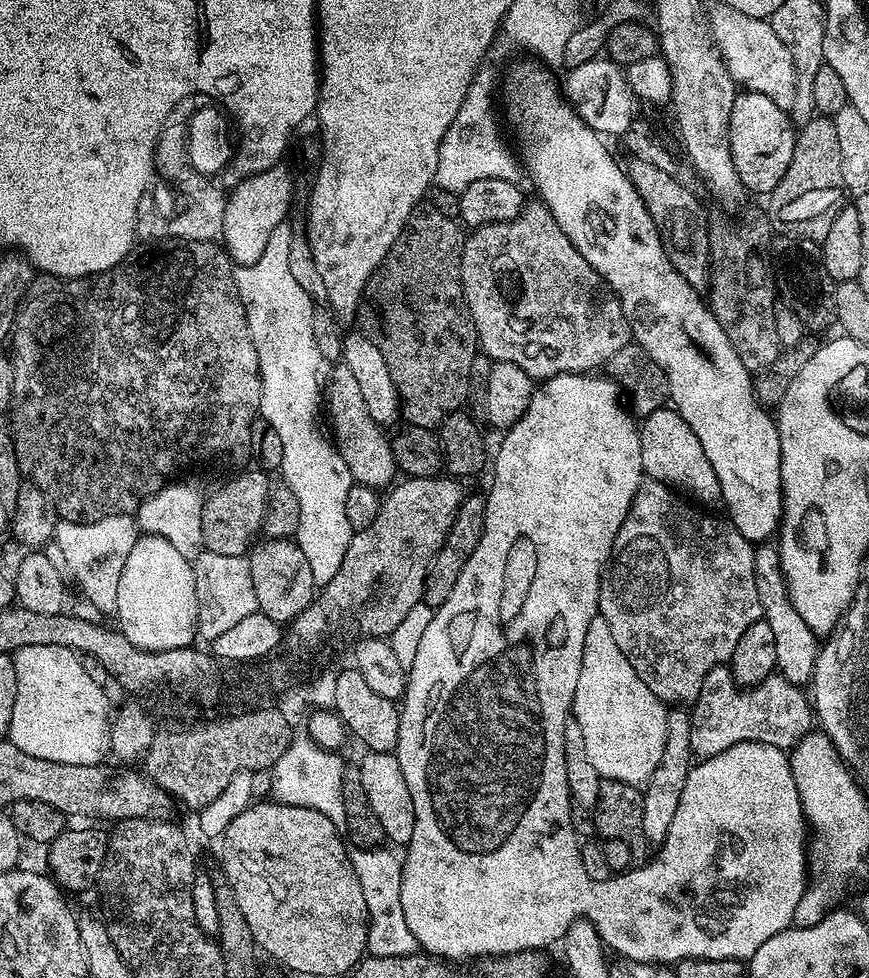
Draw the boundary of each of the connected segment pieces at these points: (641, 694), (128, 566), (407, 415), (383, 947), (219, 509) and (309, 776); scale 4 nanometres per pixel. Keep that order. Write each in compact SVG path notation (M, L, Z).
M597 614L586 630L582 650L582 670L570 705L570 716L577 720L590 761L601 778L643 786L654 774L664 753L664 731L669 709L638 678L634 666L618 650L610 626Z
M144 534L130 550L118 583L115 619L120 619L118 629L136 647L143 651L168 651L186 648L197 639L196 626L196 583L189 557L180 553L162 536Z
M431 202L417 204L394 246L390 246L386 258L369 278L360 300L359 331L370 338L378 350L382 350L386 366L390 366L390 378L394 378L400 395L403 419L414 428L439 429L446 417L455 410L456 404L460 403L461 396L470 391L468 379L472 376L472 359L476 352L478 356L478 337L460 281L465 239L465 229L455 219L442 214Z
M387 847L348 848L348 861L352 864L358 882L362 882L362 894L368 911L368 952L374 956L410 956L417 951L416 933L406 926L407 911L402 906L402 878L406 875L401 857L387 852Z
M244 472L226 481L216 493L213 491L201 507L201 545L214 554L244 556L253 539L252 531L265 523L269 483L269 477L260 472Z
M315 742L308 744L293 743L270 768L272 771L271 795L279 803L306 806L326 814L330 822L342 826L346 822L342 782L346 775L344 764L335 756L335 751L319 746Z

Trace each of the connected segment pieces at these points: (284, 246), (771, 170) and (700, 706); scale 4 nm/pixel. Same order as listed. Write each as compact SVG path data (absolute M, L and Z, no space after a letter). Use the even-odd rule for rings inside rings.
M285 222L276 227L274 234L270 234L266 242L266 250L262 250L262 258L239 269L238 283L245 297L253 296L258 303L268 304L269 310L272 311L272 329L269 330L264 344L262 340L260 353L262 398L259 415L271 424L274 430L278 430L278 438L282 438L282 476L295 492L300 511L300 521L294 539L300 545L302 554L306 554L306 562L310 562L313 585L323 586L336 573L336 565L342 562L348 543L352 541L354 535L354 529L350 526L350 518L346 518L346 494L354 481L340 453L329 441L327 444L323 440L319 431L313 430L310 422L312 409L321 405L322 402L322 394L316 391L317 386L322 384L318 377L322 359L311 325L314 307L314 300L308 293L311 291L305 285L300 284L298 278L294 278L290 270L290 246L294 235L294 229L290 224Z
M744 90L737 95L730 113L729 150L733 154L738 178L741 179L749 193L771 194L774 186L778 186L778 182L782 182L782 174L786 174L786 166L790 166L790 158L794 158L796 134L797 129L794 127L791 115L785 109L778 107L770 98L766 98L766 94Z
M723 667L714 669L702 682L702 690L698 698L691 705L690 715L690 746L693 757L700 760L709 760L711 756L722 754L722 750L730 750L730 746L741 744L747 740L757 740L763 744L772 744L776 748L791 750L799 744L800 739L807 736L814 728L814 708L807 695L799 696L799 691L793 690L794 686L785 676L773 674L765 678L761 684L741 686L736 683L731 671Z

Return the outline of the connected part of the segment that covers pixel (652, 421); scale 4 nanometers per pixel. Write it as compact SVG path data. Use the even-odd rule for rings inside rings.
M665 406L643 417L638 431L640 433L638 463L651 479L661 480L669 488L679 490L681 493L689 492L684 494L693 501L721 499L718 474L714 474L714 466L710 466L710 458L706 458L702 442L698 442L698 434L690 430L690 426L675 407Z

